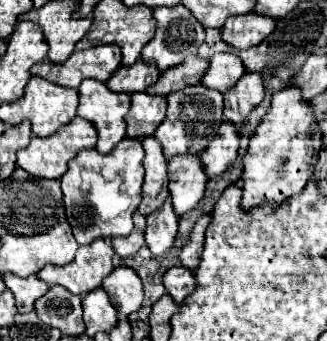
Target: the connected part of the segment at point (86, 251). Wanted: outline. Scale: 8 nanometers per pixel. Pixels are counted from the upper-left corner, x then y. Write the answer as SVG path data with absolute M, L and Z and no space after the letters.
M93 241L87 247L79 247L77 255L71 263L63 267L43 267L37 277L51 285L63 285L71 293L85 297L93 289L101 285L101 281L111 273L113 269L113 255L109 241Z

